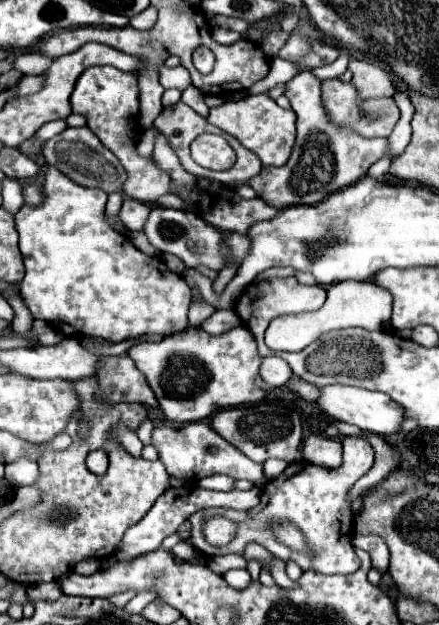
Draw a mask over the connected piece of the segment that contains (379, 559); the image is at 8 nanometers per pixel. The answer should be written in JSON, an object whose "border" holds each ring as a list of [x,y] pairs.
{"border":[[[354,535],[352,545],[358,549],[364,549],[370,553],[372,567],[378,569],[380,573],[386,573],[388,569],[388,549],[380,537],[374,535]]]}

